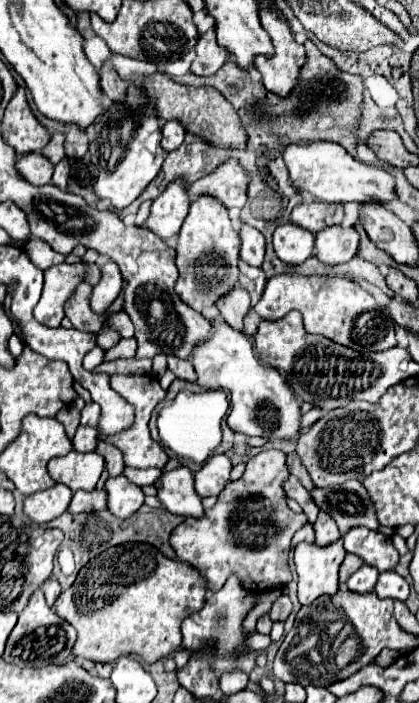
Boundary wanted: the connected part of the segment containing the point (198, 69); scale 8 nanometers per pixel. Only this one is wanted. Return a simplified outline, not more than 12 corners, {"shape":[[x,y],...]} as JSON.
{"shape":[[214,28],[200,36],[190,72],[212,76],[228,60]]}

